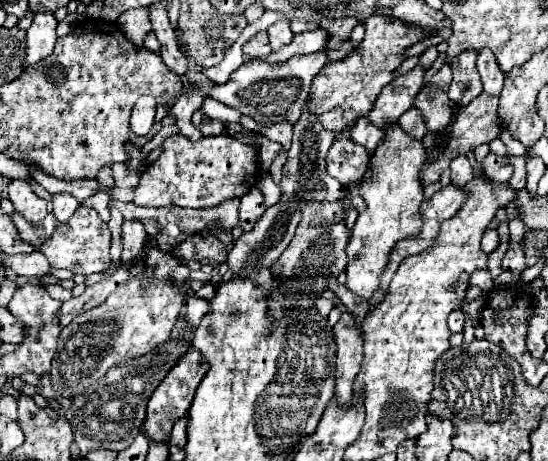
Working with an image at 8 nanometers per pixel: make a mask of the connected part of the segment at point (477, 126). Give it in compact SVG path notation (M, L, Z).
M485 91L479 97L475 97L467 107L461 107L461 111L455 117L451 135L447 137L447 145L445 145L443 155L437 161L433 161L431 165L425 163L423 169L421 169L421 181L423 181L423 185L431 185L431 183L439 181L439 177L443 175L443 171L449 169L451 161L457 155L467 155L475 147L479 147L481 143L491 143L493 139L499 137L499 133L501 133L501 121L499 121L497 107L499 107L499 97L497 95L487 95Z

